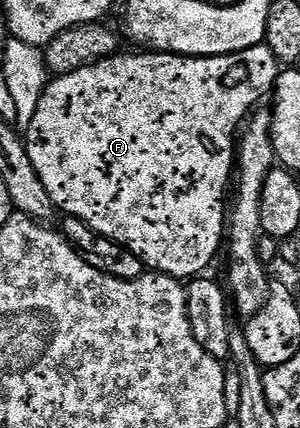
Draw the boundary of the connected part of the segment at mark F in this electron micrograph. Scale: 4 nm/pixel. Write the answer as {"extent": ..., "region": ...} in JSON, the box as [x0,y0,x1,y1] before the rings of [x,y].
{"extent":[26,44,282,278],"region":[[[259,44],[258,46],[250,46],[250,50],[242,50],[234,54],[226,54],[225,56],[176,56],[173,52],[150,52],[147,50],[132,50],[129,56],[117,54],[114,56],[107,56],[105,60],[99,60],[97,64],[91,65],[87,68],[79,68],[65,76],[55,77],[47,85],[44,93],[41,96],[41,101],[34,113],[33,122],[30,123],[30,128],[26,133],[26,147],[28,149],[28,157],[30,162],[34,162],[34,170],[38,170],[38,178],[42,178],[42,186],[46,186],[46,194],[50,194],[50,198],[55,202],[57,209],[64,216],[73,216],[82,222],[86,222],[86,226],[93,228],[100,236],[110,238],[116,244],[121,244],[126,250],[130,250],[138,258],[142,258],[145,269],[153,272],[160,272],[164,276],[175,276],[177,278],[196,278],[208,268],[208,263],[216,256],[216,251],[221,251],[222,245],[226,240],[226,198],[224,202],[224,191],[228,188],[228,179],[230,181],[234,176],[234,157],[237,155],[238,147],[238,133],[241,131],[242,125],[245,123],[246,117],[250,110],[255,109],[260,103],[260,96],[267,97],[269,93],[275,89],[276,79],[280,77],[282,65],[279,60],[274,58],[274,50],[270,50],[267,44]]]}

